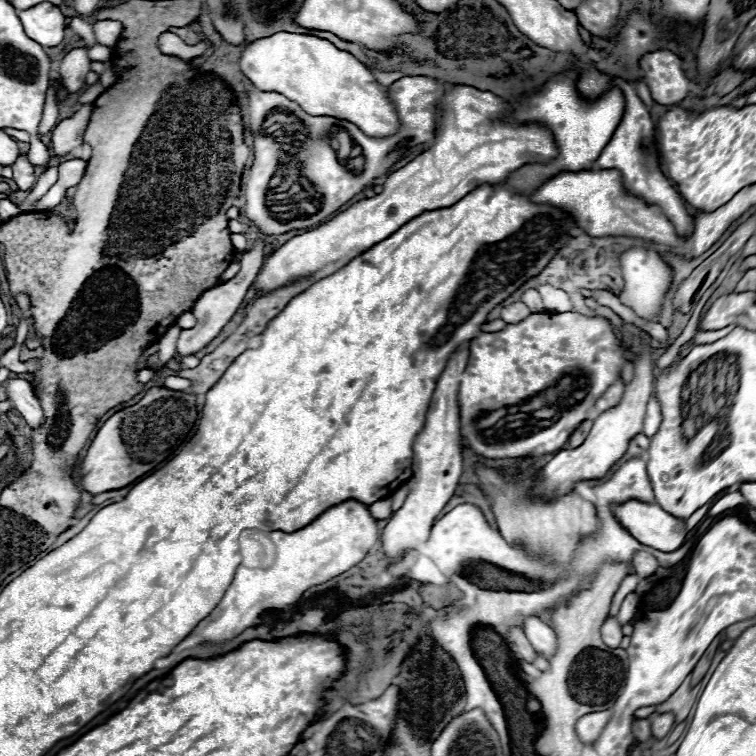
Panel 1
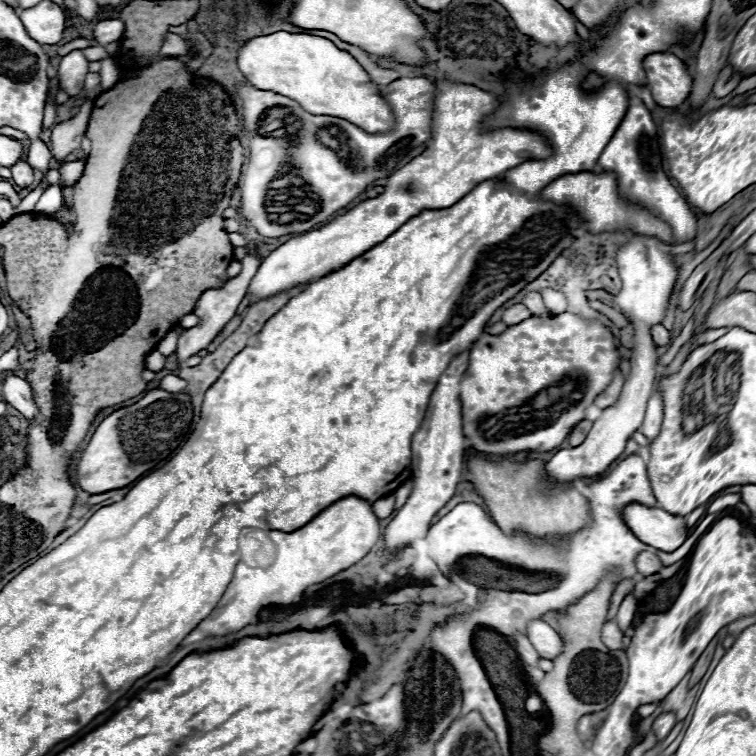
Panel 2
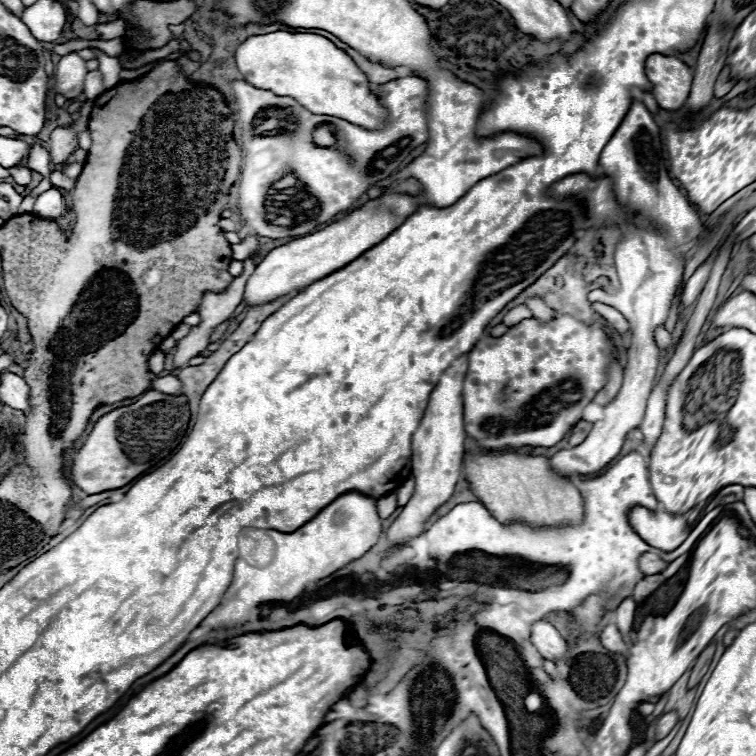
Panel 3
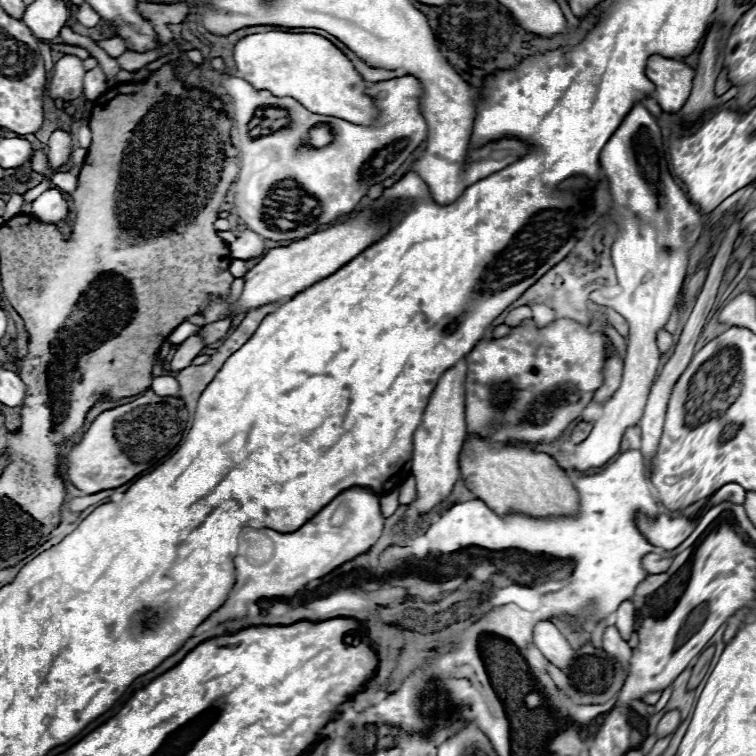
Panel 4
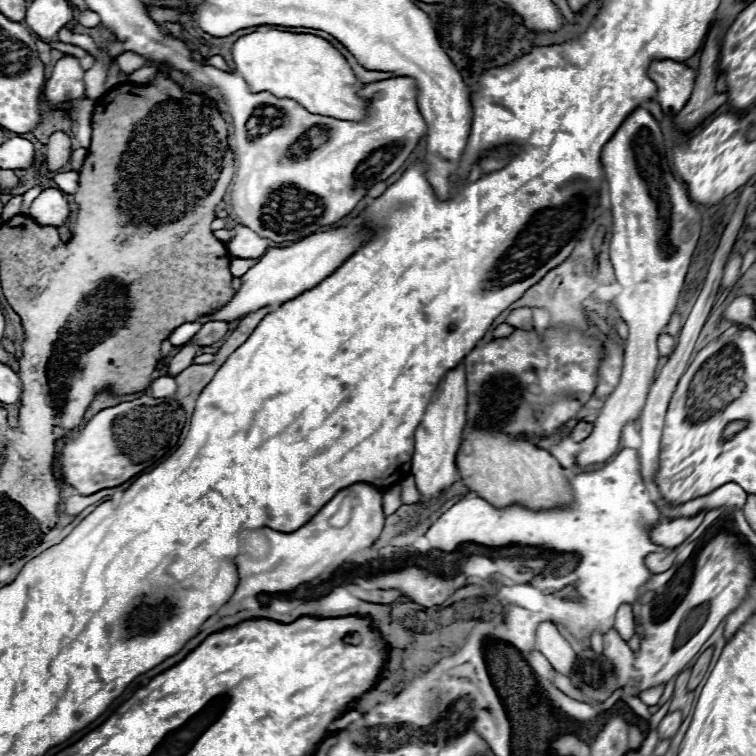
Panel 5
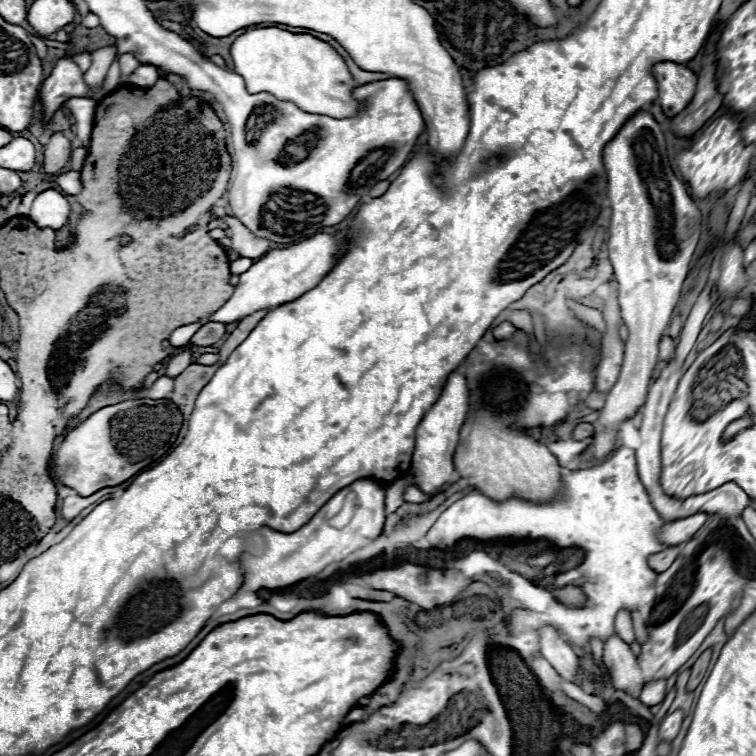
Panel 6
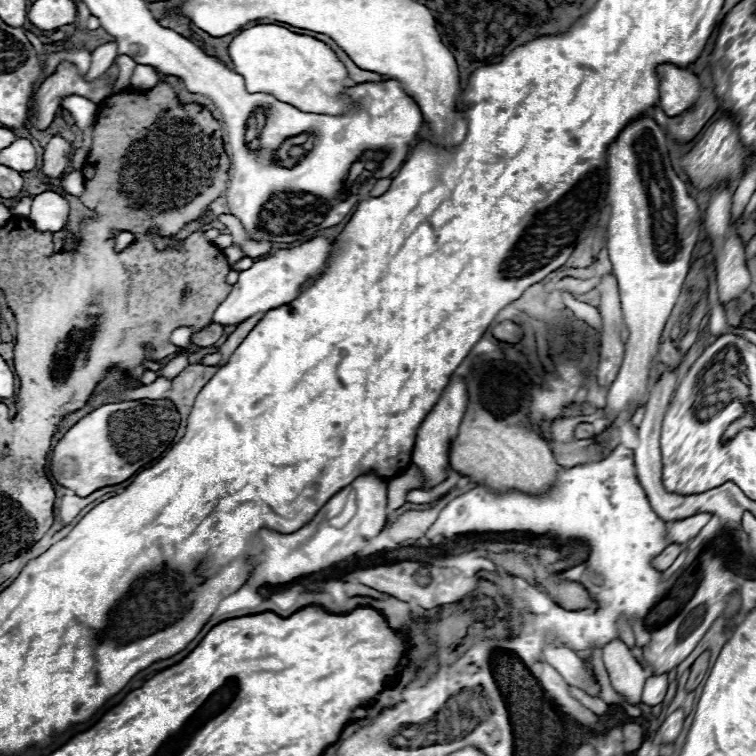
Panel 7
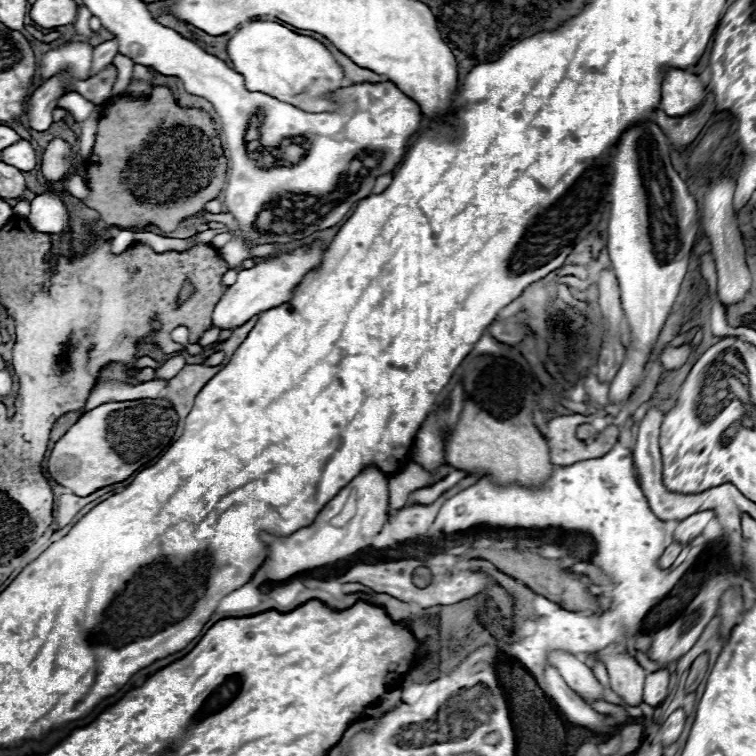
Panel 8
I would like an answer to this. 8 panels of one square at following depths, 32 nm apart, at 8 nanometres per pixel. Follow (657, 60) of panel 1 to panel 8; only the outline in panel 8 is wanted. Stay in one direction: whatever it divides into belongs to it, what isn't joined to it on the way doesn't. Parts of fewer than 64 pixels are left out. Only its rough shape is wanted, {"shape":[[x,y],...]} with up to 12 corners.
{"shape":[[668,70],[660,108],[678,118],[704,102],[696,74]]}

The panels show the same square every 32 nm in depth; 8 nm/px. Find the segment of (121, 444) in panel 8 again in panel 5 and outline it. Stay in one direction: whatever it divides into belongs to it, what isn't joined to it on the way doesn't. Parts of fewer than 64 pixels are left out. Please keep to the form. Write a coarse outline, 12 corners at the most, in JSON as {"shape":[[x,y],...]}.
{"shape":[[142,396],[66,436],[58,478],[82,496],[176,448],[184,410]]}

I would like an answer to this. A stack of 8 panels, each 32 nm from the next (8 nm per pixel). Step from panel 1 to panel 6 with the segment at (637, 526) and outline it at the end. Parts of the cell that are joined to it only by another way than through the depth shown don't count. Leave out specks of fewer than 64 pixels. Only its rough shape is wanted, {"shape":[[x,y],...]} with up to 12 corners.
{"shape":[[700,512],[666,522],[660,540],[666,546],[688,542],[706,524]]}

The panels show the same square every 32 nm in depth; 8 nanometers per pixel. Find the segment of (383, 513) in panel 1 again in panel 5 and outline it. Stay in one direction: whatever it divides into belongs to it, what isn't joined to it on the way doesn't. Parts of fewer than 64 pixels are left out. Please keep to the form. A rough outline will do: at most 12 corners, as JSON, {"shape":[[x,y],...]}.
{"shape":[[400,484],[384,492],[384,514],[394,514],[400,506]]}

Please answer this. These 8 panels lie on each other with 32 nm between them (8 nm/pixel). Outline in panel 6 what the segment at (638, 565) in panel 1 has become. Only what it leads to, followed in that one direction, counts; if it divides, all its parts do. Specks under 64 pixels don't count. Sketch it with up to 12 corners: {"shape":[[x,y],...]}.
{"shape":[[680,546],[650,556],[652,570],[664,572],[678,558]]}

